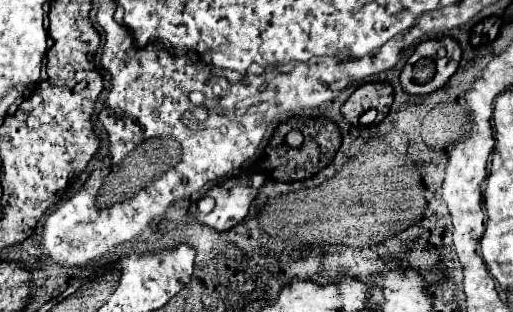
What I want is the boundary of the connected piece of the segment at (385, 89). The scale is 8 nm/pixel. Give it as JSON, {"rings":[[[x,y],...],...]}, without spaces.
{"rings":[[[363,83],[341,107],[341,115],[353,127],[359,125],[359,117],[367,109],[377,111],[377,119],[381,121],[387,117],[389,107],[393,103],[393,89],[389,83]]]}

